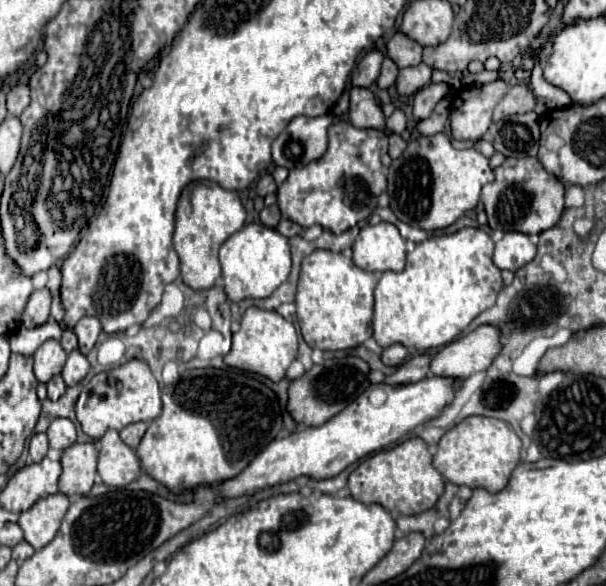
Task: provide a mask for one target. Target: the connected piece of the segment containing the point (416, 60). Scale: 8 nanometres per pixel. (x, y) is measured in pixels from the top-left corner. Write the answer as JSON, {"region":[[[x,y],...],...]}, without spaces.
{"region":[[[396,32],[388,42],[388,56],[396,62],[398,68],[416,66],[422,62],[422,46],[410,40],[406,34]]]}

